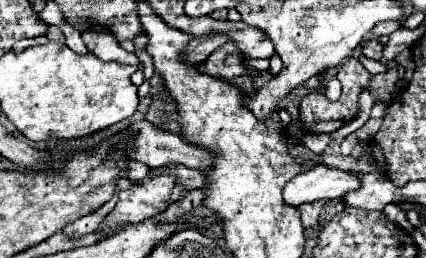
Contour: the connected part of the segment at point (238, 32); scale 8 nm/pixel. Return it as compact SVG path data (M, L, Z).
M214 19L214 31L228 33L232 37L232 41L238 43L238 47L245 57L264 59L274 55L274 43L270 41L270 37L266 37L266 33L262 33L262 29L250 27L242 21L216 21Z

